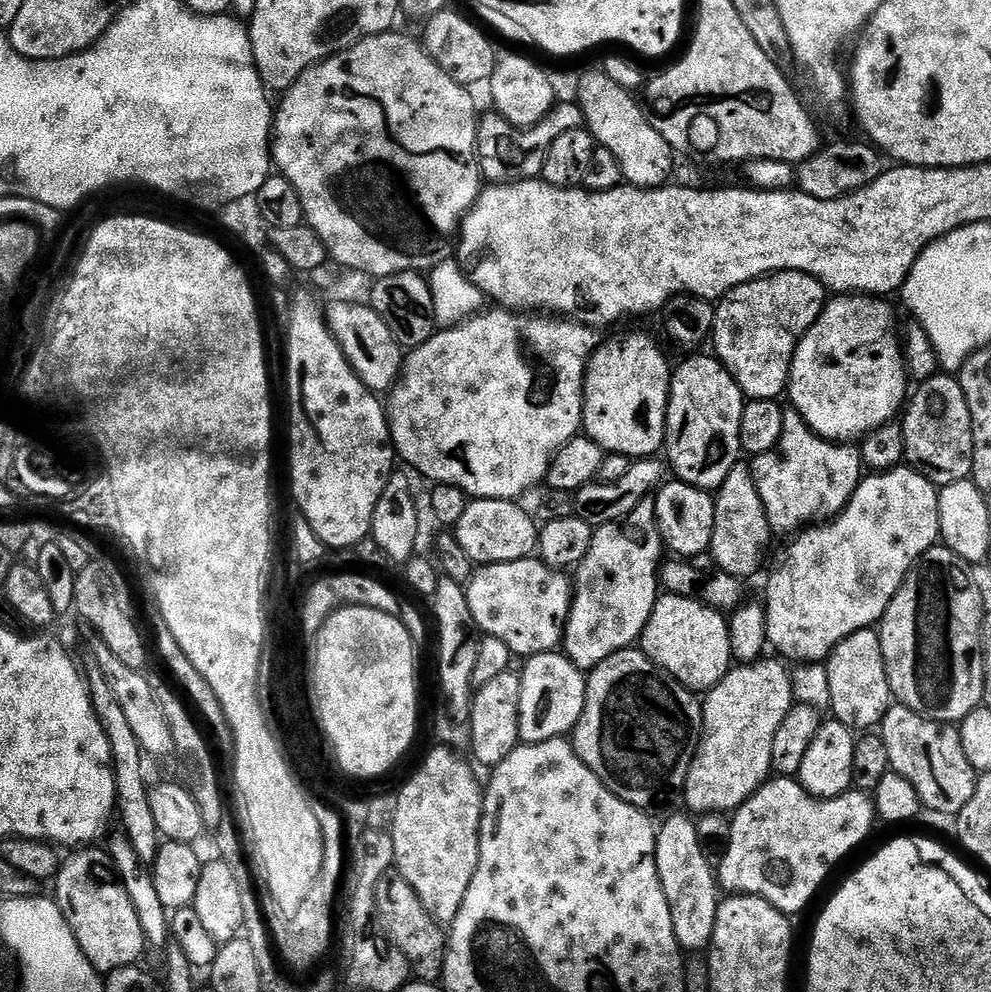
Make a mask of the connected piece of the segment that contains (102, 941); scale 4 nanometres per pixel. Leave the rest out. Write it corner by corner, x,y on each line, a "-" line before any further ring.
88,846
76,850
69,860
61,863
54,878
56,905
62,910
78,946
97,972
107,974
119,968
130,968
146,951
146,941
138,911
130,896
120,884
116,873
109,867
107,851

